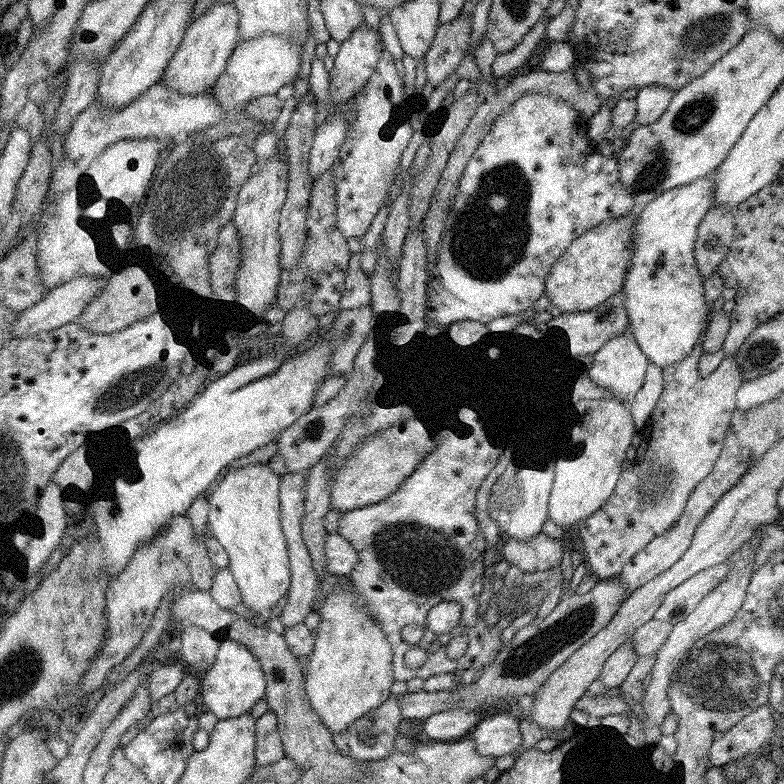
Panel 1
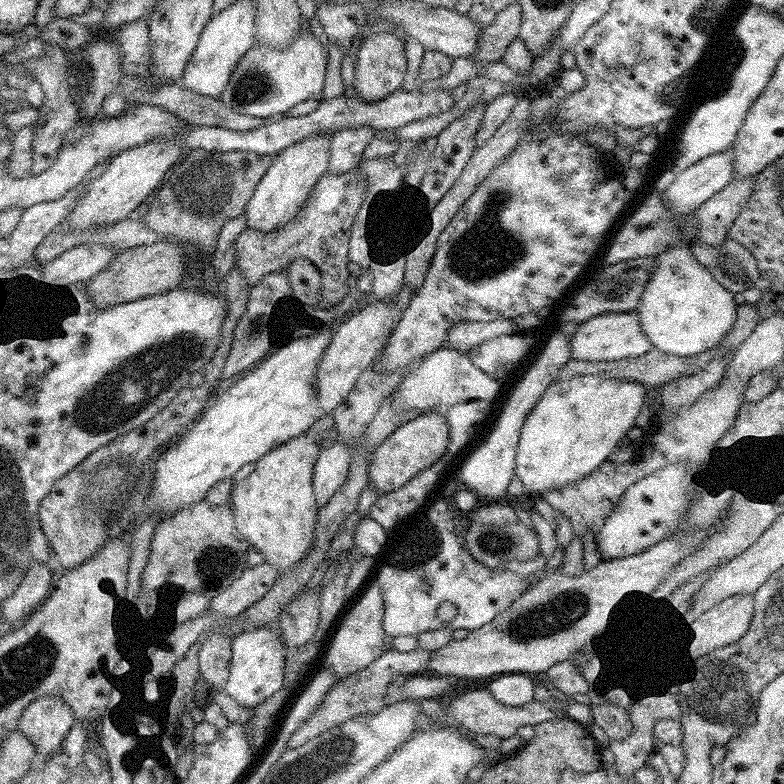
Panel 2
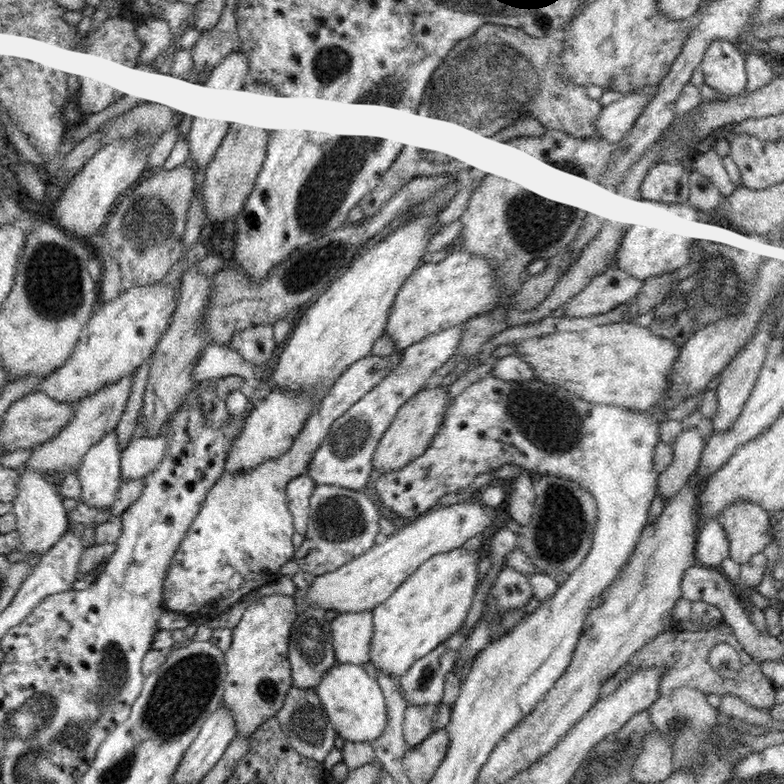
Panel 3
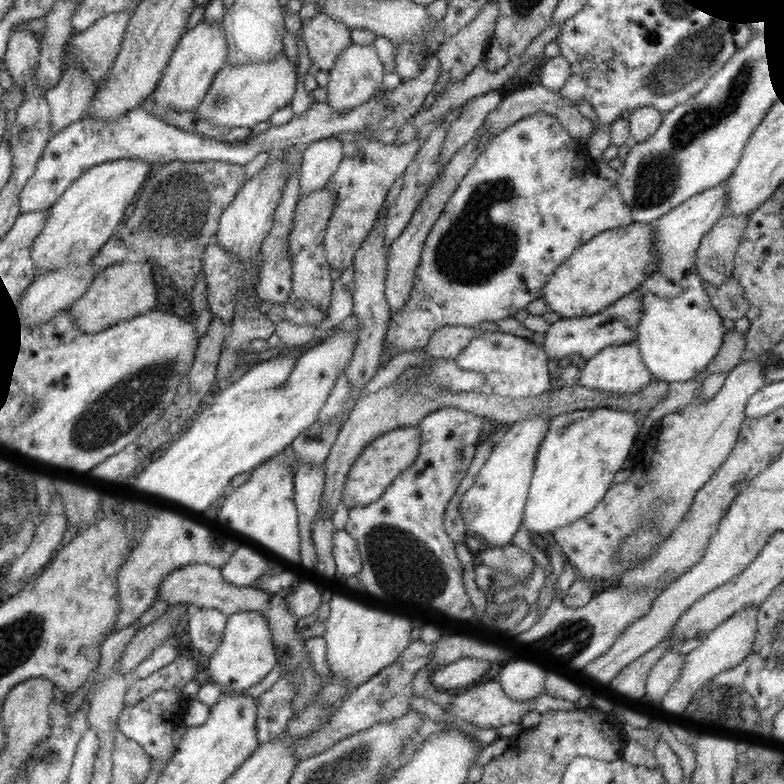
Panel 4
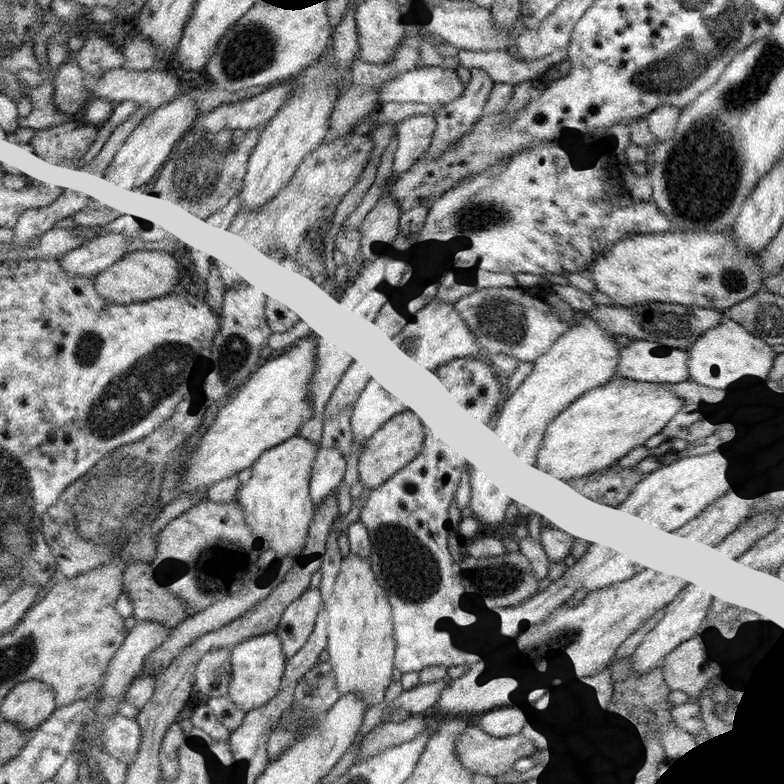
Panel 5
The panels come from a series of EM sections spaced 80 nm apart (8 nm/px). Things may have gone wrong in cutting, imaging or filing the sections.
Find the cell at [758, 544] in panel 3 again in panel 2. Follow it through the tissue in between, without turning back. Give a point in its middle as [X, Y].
[477, 712]

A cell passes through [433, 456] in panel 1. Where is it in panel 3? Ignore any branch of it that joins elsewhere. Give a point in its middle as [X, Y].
[502, 421]

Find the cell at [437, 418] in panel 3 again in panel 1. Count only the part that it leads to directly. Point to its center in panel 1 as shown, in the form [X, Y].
[382, 461]

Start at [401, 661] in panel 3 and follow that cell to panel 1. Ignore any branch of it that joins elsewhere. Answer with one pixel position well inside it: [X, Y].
[592, 446]

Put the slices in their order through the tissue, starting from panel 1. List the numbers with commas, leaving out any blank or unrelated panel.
1, 4, 2, 5, 3

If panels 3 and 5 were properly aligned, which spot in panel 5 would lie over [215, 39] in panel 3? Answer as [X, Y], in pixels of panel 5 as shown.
[59, 243]

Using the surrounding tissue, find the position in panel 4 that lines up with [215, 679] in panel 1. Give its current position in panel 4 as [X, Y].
[218, 654]

